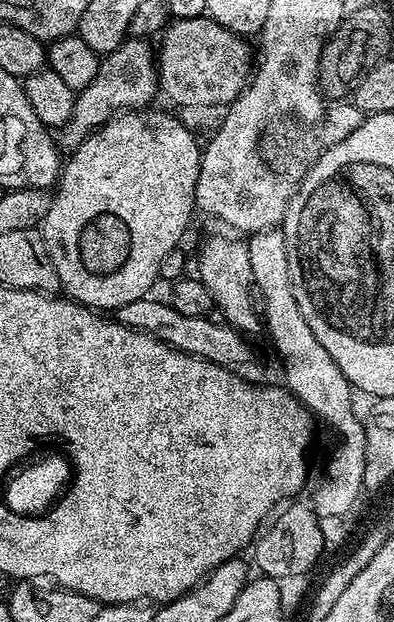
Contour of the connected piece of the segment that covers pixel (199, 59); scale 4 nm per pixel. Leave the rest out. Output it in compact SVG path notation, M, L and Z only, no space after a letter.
M176 19L162 32L157 43L157 66L159 68L159 90L168 95L179 107L226 108L238 99L253 71L253 51L247 48L248 40L225 29L216 19Z

